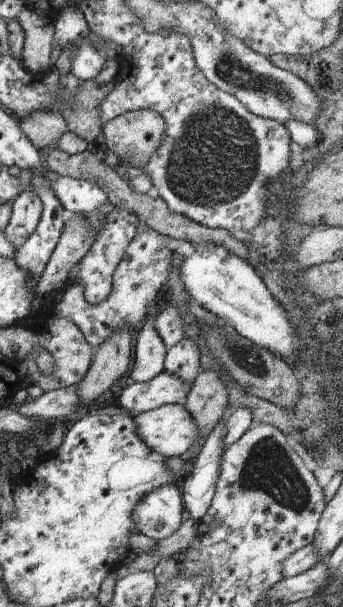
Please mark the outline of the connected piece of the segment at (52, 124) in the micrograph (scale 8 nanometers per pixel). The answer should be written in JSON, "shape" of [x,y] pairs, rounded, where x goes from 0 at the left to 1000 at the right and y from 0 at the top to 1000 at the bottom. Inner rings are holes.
{"shape":[[[155,181],[105,183],[93,191],[52,196],[55,211],[114,250],[163,245],[172,227],[204,217],[178,188]]]}

